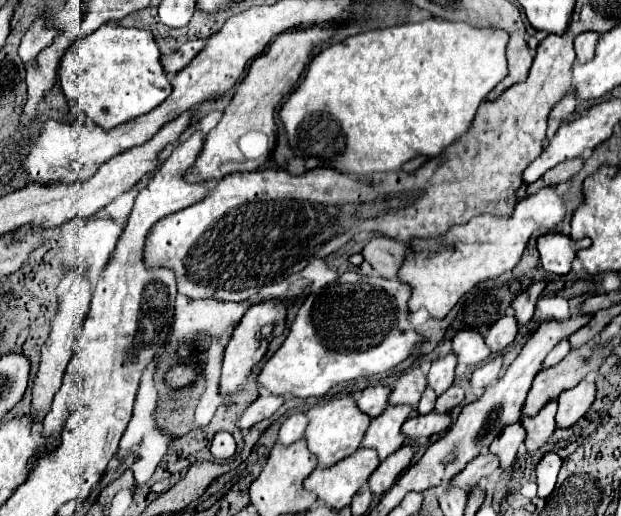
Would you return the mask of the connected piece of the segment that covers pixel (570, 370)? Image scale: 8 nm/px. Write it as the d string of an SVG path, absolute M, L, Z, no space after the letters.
M591 341L581 349L573 349L561 363L539 371L533 379L525 407L521 409L521 417L537 415L549 401L557 399L565 389L571 389L581 379L595 373L603 365L601 361L605 361L605 355L593 351Z

